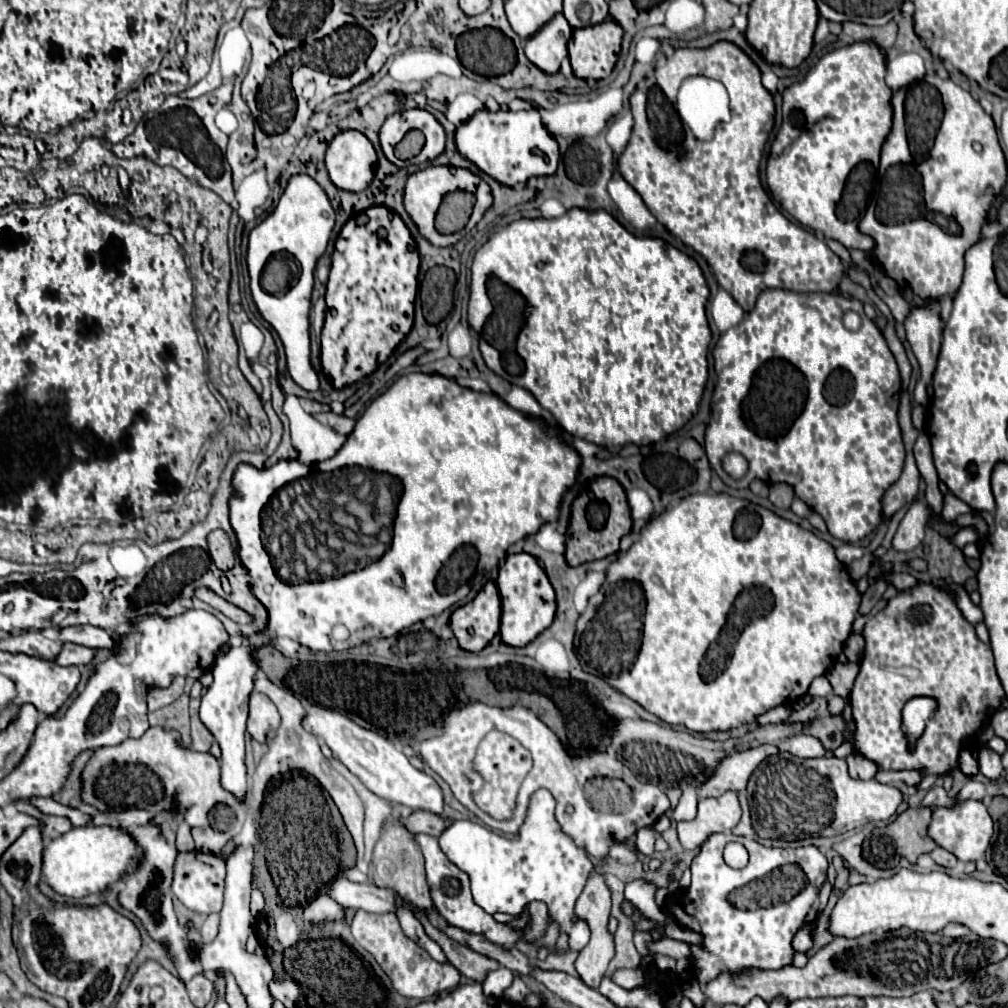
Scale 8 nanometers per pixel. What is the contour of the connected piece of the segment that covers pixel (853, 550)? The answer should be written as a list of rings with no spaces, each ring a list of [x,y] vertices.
[[[844,543],[835,550],[837,559],[844,565],[849,565],[852,561],[864,555],[864,549],[850,543]]]

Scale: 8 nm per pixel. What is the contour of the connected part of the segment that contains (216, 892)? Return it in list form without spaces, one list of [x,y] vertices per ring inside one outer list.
[[[180,852],[174,862],[174,880],[172,880],[172,892],[176,898],[190,910],[212,914],[222,910],[224,900],[224,860],[214,854],[202,854],[202,852]]]

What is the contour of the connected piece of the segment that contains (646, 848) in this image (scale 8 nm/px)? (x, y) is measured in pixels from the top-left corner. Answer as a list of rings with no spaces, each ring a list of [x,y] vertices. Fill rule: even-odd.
[[[652,828],[640,830],[636,834],[636,850],[644,856],[650,856],[654,852],[654,830]]]

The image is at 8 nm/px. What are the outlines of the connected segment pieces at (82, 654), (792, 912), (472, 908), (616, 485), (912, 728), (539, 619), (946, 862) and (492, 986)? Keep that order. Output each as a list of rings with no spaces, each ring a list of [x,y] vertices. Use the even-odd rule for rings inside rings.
[[[66,642],[62,646],[62,652],[58,656],[58,664],[60,666],[86,666],[94,660],[94,650],[86,648],[86,646],[78,646],[78,644],[70,644]]]
[[[732,832],[710,834],[706,842],[700,846],[696,858],[692,860],[690,888],[686,888],[684,892],[674,892],[672,896],[666,898],[666,912],[676,920],[676,924],[682,926],[684,930],[702,936],[702,944],[690,944],[690,960],[692,960],[692,974],[694,974],[692,978],[696,978],[696,982],[704,986],[710,980],[718,978],[722,972],[740,974],[752,968],[778,970],[782,966],[792,964],[794,958],[792,938],[798,932],[798,928],[804,924],[808,910],[816,902],[820,886],[826,882],[826,868],[828,868],[828,860],[816,846],[784,850],[784,848],[762,846],[752,838],[734,836]],[[728,842],[740,842],[748,850],[750,862],[742,870],[734,870],[724,862],[722,852]],[[784,864],[798,864],[808,876],[806,888],[796,898],[792,898],[786,904],[778,904],[774,908],[760,908],[756,912],[740,912],[728,904],[726,896],[734,889],[756,878],[762,878],[772,868]]]
[[[420,834],[418,836],[418,842],[420,842],[420,848],[424,852],[424,858],[426,858],[426,876],[428,876],[428,886],[430,886],[430,892],[432,892],[432,902],[434,902],[434,908],[454,926],[462,928],[462,930],[468,930],[468,932],[478,932],[482,934],[484,938],[488,938],[490,942],[498,944],[500,948],[504,950],[510,950],[516,946],[516,942],[524,936],[524,928],[516,928],[516,926],[510,926],[510,924],[502,924],[502,922],[496,922],[492,914],[484,912],[474,900],[472,900],[472,892],[470,892],[470,880],[468,880],[468,874],[462,872],[458,866],[454,866],[446,854],[442,852],[440,844],[438,844],[438,838],[430,836],[430,834]]]
[[[602,476],[592,480],[590,498],[584,502],[584,496],[578,498],[572,506],[572,520],[566,532],[566,562],[570,566],[580,566],[584,562],[592,562],[598,558],[606,558],[616,554],[620,548],[622,536],[626,536],[632,528],[630,508],[626,502],[626,492],[618,480]]]
[[[912,698],[910,702],[906,702],[904,710],[902,710],[902,722],[904,722],[904,730],[910,738],[910,744],[916,742],[918,734],[922,734],[924,726],[926,726],[926,718],[930,718],[930,714],[934,714],[936,710],[936,702],[932,698]]]
[[[526,552],[510,554],[496,580],[500,600],[502,600],[502,618],[500,618],[500,638],[504,644],[522,648],[530,644],[546,626],[550,626],[556,610],[554,602],[554,588],[550,586],[544,570],[538,566],[536,558]]]
[[[936,846],[932,852],[930,852],[930,856],[932,856],[932,860],[938,864],[938,866],[944,866],[944,868],[952,868],[952,866],[956,866],[956,858],[954,858],[954,854],[950,854],[948,850],[944,850],[944,848],[940,848],[940,846]]]
[[[498,968],[496,972],[490,972],[488,978],[482,982],[482,988],[484,988],[484,994],[486,996],[502,996],[502,992],[512,986],[512,980],[514,980],[514,974],[512,970],[508,968]]]

